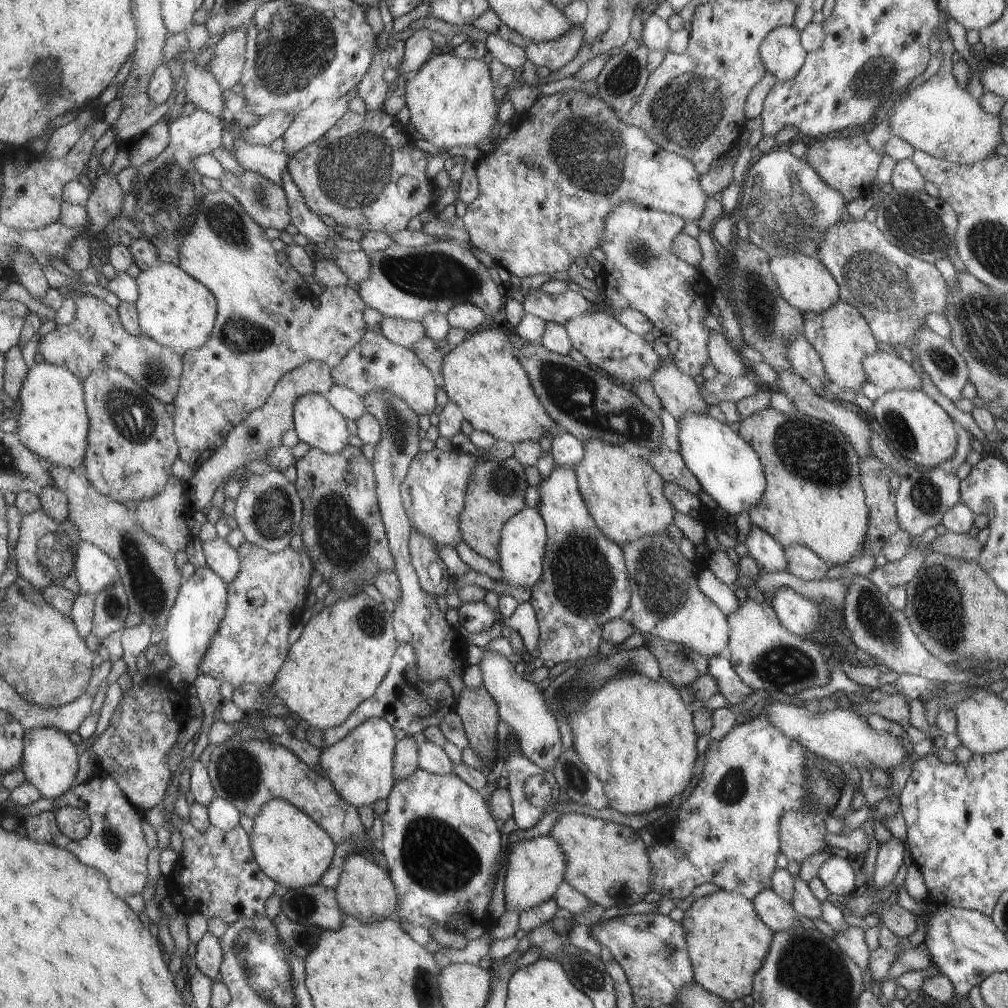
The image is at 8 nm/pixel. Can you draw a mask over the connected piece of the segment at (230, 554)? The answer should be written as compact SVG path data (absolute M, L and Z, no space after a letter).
M218 536L212 541L203 542L203 549L207 566L212 568L229 586L241 569L241 560L237 550Z

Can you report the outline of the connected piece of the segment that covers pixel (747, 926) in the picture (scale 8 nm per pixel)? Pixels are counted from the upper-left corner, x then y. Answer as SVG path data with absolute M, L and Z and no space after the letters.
M723 889L718 890L711 896L694 901L692 906L684 913L684 920L681 924L688 936L689 956L693 962L694 981L699 986L704 987L706 991L709 991L710 994L732 1003L732 1006L736 1001L742 1002L746 996L753 993L754 978L765 965L776 934L762 922L752 900L746 899L744 895L739 893Z

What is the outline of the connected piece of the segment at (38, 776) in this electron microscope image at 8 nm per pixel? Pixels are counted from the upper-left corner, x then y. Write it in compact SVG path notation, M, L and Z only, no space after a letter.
M53 727L30 729L21 769L25 772L27 781L35 785L45 798L56 800L78 786L78 776L81 770L80 747L65 731Z

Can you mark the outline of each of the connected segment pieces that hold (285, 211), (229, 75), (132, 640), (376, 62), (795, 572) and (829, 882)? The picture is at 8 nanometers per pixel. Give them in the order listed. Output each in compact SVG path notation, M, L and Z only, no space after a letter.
M245 170L239 176L227 172L219 182L262 228L284 231L292 223L288 196L284 188L273 180L256 171Z
M232 29L214 48L207 68L224 91L232 89L241 80L246 44L246 31Z
M142 623L140 626L134 626L134 628L126 628L122 633L123 659L126 660L126 666L128 666L126 673L131 678L138 672L136 667L138 657L151 646L152 632L153 630L150 626Z
M378 43L375 45L375 56L370 69L366 72L358 86L358 96L363 99L367 110L379 110L384 104L392 85L384 82L386 54L380 52Z
M793 545L785 550L788 567L785 569L789 574L804 581L823 579L827 576L831 564L819 558L812 550L803 545Z
M829 854L818 872L817 878L822 880L829 894L847 898L856 891L861 881L859 873L853 870L846 859Z

